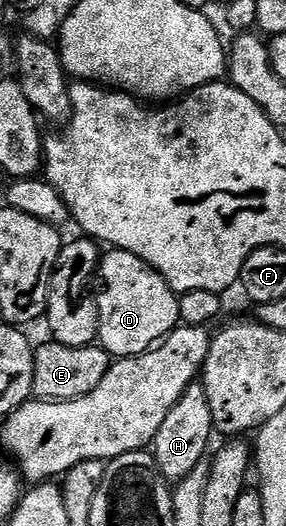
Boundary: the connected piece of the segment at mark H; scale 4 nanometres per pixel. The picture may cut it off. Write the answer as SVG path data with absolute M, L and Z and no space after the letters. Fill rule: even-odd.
M195 383L184 391L184 395L168 411L168 419L160 423L160 431L156 431L152 442L152 452L160 475L168 483L183 481L192 471L196 471L207 460L206 448L210 445L210 436L215 436L212 407L208 407L208 395L205 384Z

